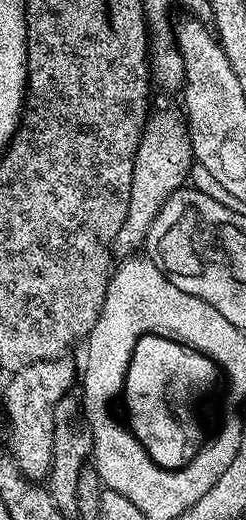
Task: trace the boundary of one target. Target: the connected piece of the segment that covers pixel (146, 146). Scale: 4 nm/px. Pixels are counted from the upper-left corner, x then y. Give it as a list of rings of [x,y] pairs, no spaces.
[[[154,107],[145,121],[145,129],[135,154],[135,166],[131,174],[131,202],[127,206],[127,218],[123,218],[119,234],[115,234],[114,257],[129,258],[144,249],[147,230],[159,214],[163,202],[167,202],[169,195],[178,188],[186,187],[194,167],[193,147],[184,111],[180,107]]]

